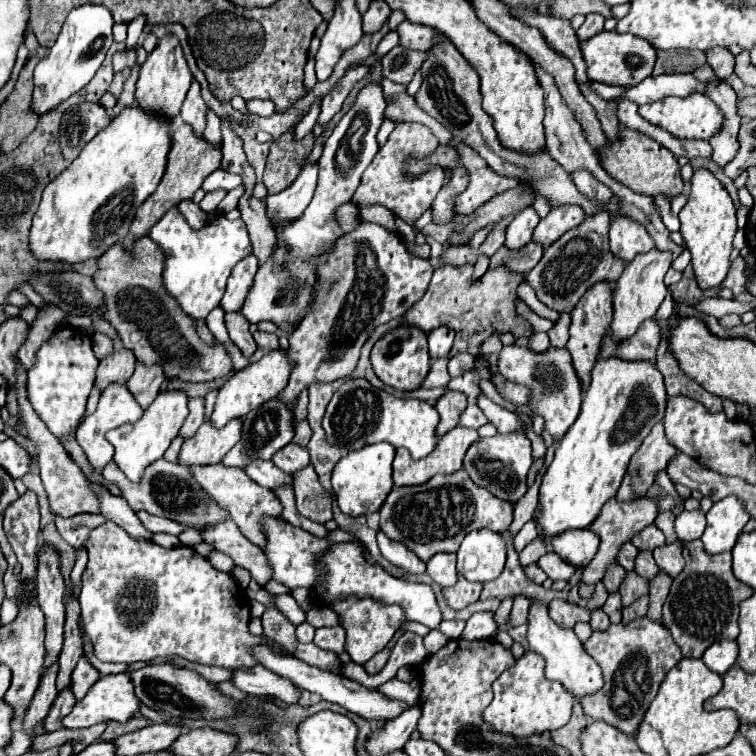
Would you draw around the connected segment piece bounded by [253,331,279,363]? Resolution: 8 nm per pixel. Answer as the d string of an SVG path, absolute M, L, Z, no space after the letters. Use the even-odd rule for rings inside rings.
M257 331L253 337L255 337L255 341L257 341L257 351L255 351L255 355L253 355L253 363L257 363L259 357L267 355L269 351L279 349L277 335L273 335L273 333L259 333L259 331Z

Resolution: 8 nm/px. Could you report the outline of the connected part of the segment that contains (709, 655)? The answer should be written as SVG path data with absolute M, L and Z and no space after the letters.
M721 639L721 641L715 641L705 651L703 661L711 671L725 675L725 671L729 667L733 667L733 663L737 661L737 653L739 653L739 647L737 647L735 639Z

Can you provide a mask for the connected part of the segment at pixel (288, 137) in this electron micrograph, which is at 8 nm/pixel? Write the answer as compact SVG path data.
M291 131L281 137L281 143L275 143L275 151L269 151L267 167L263 175L263 183L269 195L287 189L287 185L295 181L295 177L307 165L307 157L313 149L313 141L315 141L313 133L309 133L301 141L293 141L293 131Z

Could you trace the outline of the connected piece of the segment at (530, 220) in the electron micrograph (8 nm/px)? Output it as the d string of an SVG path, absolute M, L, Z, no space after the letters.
M527 207L525 211L521 211L511 225L507 227L507 239L505 239L505 247L507 249L521 249L531 241L533 229L539 223L537 213L533 211L533 207Z

